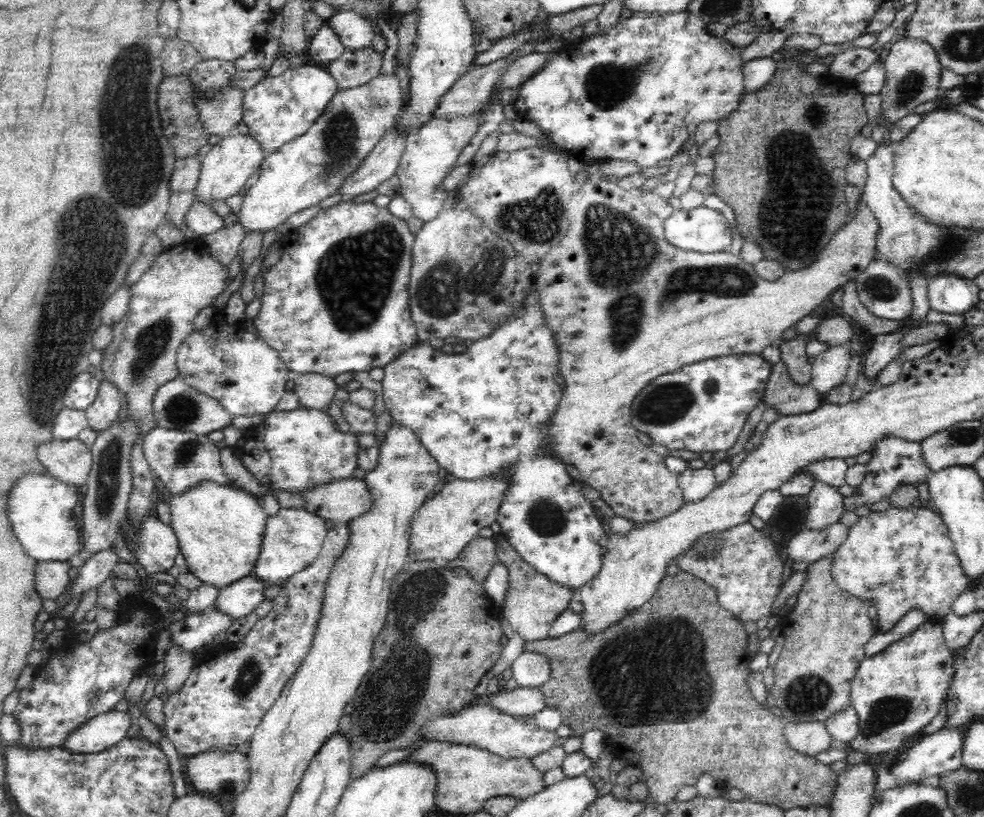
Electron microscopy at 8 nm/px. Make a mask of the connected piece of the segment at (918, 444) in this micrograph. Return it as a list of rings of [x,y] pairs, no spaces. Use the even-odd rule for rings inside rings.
[[[886,436],[874,442],[873,450],[870,450],[872,456],[865,464],[866,472],[863,481],[853,487],[853,491],[847,496],[843,496],[843,513],[854,514],[862,506],[872,506],[882,502],[884,498],[890,498],[894,490],[902,484],[912,484],[920,486],[927,484],[932,474],[932,469],[928,469],[926,459],[922,459],[922,441],[905,441],[904,438],[896,436]]]

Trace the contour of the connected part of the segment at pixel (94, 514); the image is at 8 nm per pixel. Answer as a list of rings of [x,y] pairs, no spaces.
[[[126,418],[97,434],[92,446],[92,468],[88,476],[87,494],[83,498],[81,548],[69,558],[69,564],[80,568],[90,556],[107,549],[118,536],[118,526],[125,520],[126,503],[131,489],[130,447],[137,437],[137,428]]]

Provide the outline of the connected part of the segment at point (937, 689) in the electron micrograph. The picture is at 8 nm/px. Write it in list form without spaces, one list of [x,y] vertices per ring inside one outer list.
[[[926,618],[916,630],[890,642],[884,650],[874,656],[866,656],[858,665],[851,682],[850,702],[859,720],[858,734],[847,742],[847,746],[860,754],[880,756],[882,753],[897,751],[905,746],[908,736],[915,734],[940,713],[946,692],[950,688],[953,670],[953,652],[946,645],[940,620]]]

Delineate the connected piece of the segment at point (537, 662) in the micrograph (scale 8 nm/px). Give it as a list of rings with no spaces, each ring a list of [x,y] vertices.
[[[523,653],[511,665],[512,677],[517,687],[539,688],[548,680],[548,661],[535,653]]]

